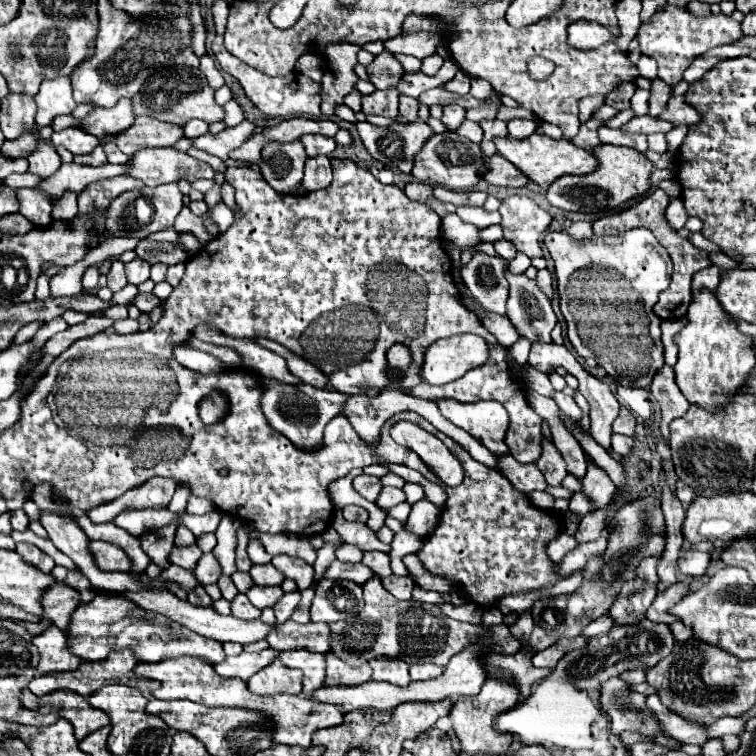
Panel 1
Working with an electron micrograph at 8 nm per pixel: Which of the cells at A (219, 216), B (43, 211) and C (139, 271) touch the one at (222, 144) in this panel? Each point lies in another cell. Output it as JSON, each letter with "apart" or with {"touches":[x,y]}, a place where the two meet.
{"A":"apart","B":"apart","C":"apart"}

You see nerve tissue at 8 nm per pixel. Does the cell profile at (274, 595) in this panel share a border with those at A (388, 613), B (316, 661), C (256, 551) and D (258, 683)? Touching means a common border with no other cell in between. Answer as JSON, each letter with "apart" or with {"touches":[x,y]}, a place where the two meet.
{"A":"apart","B":"apart","C":"apart","D":"apart"}

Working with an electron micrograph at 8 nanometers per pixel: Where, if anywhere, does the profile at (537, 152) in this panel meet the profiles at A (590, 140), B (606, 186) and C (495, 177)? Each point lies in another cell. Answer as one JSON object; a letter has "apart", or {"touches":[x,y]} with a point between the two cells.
{"A":{"touches":[581,147]},"B":{"touches":[581,174]},"C":{"touches":[515,166]}}

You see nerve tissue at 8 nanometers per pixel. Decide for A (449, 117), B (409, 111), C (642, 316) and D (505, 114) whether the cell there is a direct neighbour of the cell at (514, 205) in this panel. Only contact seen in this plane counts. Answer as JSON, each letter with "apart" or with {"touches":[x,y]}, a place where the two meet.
{"A":"apart","B":"apart","C":{"touches":[543,237]},"D":"apart"}

